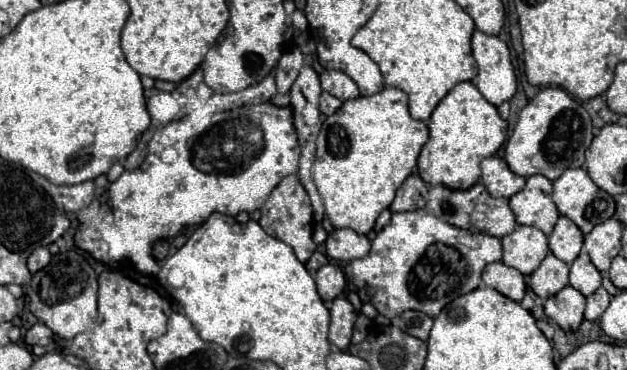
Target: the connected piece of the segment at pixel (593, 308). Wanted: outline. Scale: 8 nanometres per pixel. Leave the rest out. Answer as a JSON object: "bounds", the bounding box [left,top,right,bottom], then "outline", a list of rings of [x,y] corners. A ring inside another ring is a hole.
{"bounds":[585,286,611,320],"outline":[[[601,286],[595,294],[587,296],[587,308],[585,308],[585,318],[587,320],[597,320],[609,306],[611,296],[607,294],[607,290]]]}

